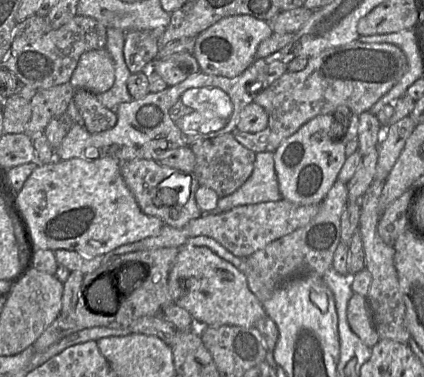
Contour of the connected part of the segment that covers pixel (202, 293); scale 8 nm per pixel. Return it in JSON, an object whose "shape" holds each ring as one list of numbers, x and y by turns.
{"shape":[[184,245,170,271,168,287,173,302,186,309,199,327,233,325,254,327,257,321,266,316,262,303,251,292,246,275,227,260,221,258,206,246]]}

